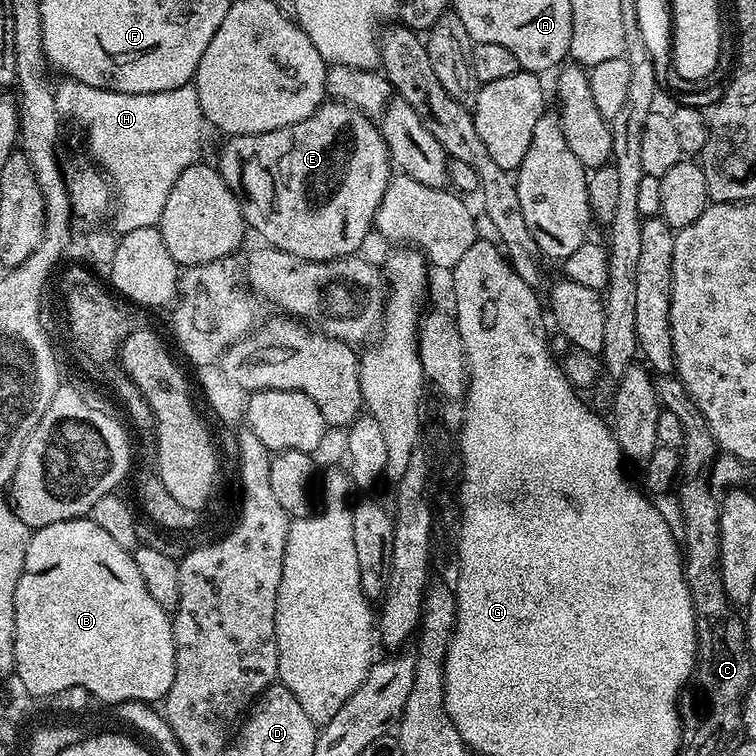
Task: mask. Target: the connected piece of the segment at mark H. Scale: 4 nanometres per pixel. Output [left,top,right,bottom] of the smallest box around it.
[55,79,206,234]

